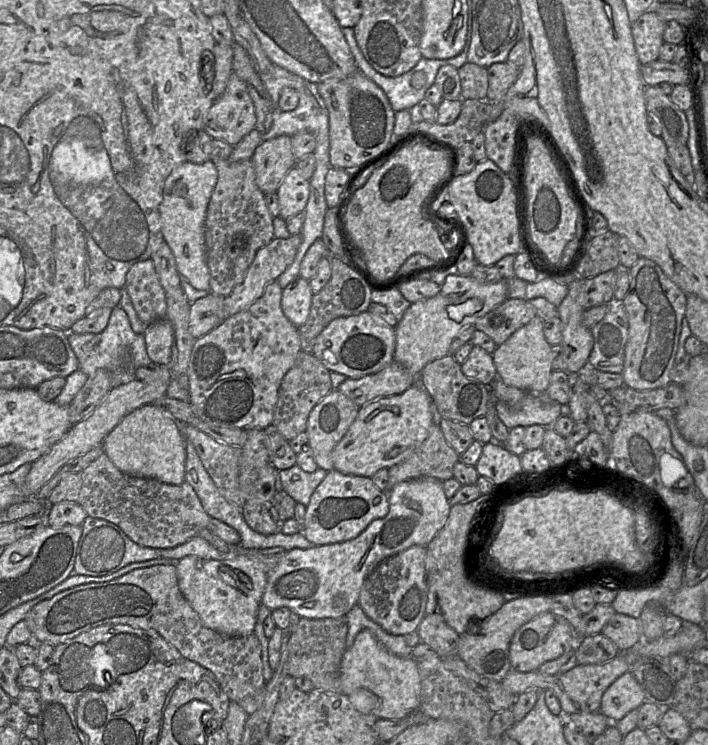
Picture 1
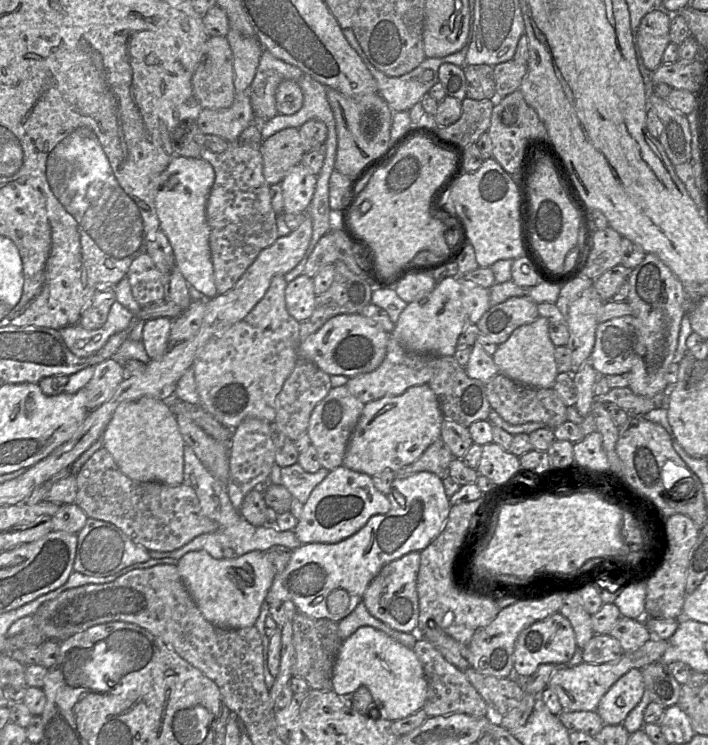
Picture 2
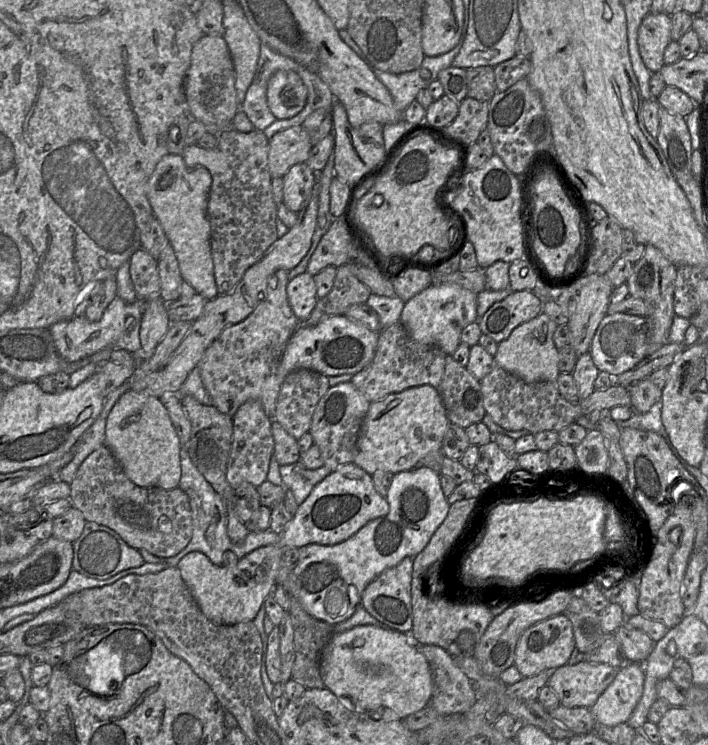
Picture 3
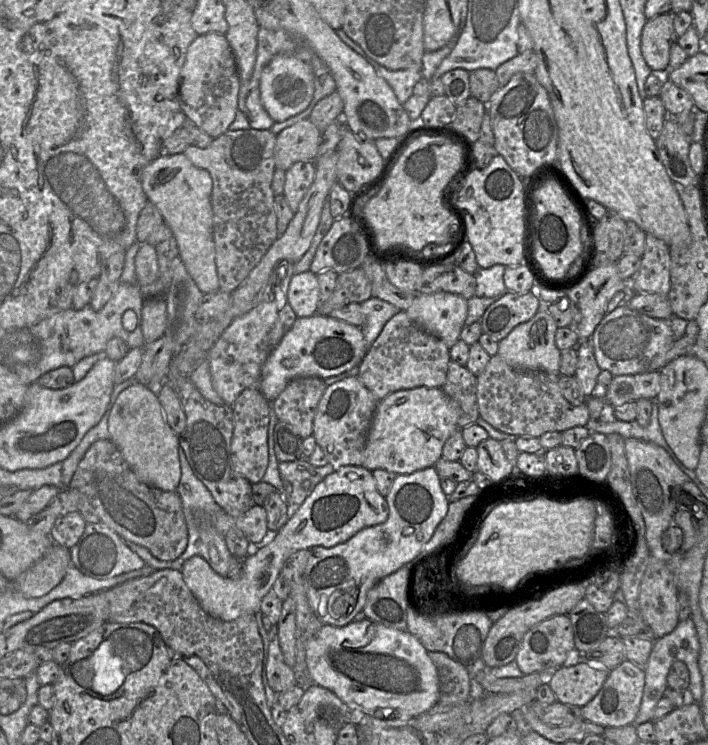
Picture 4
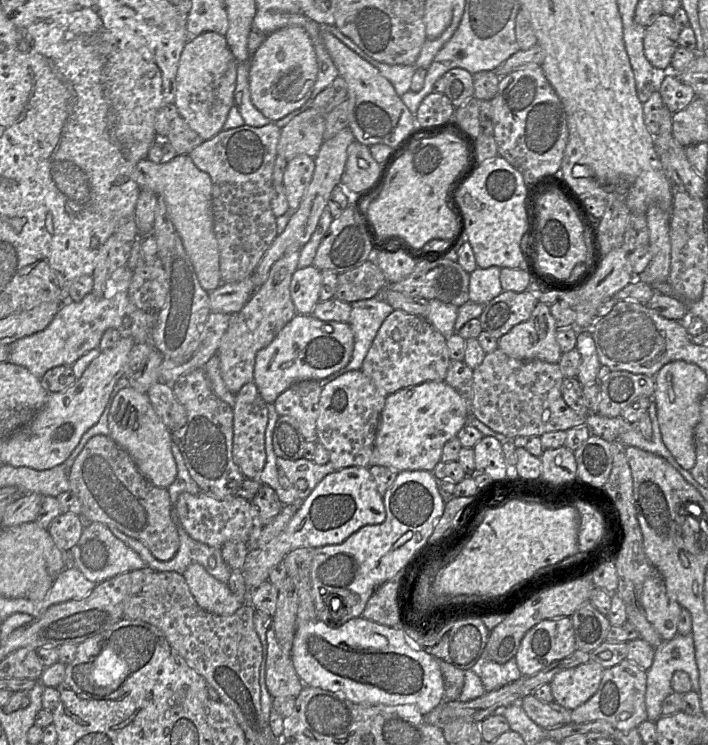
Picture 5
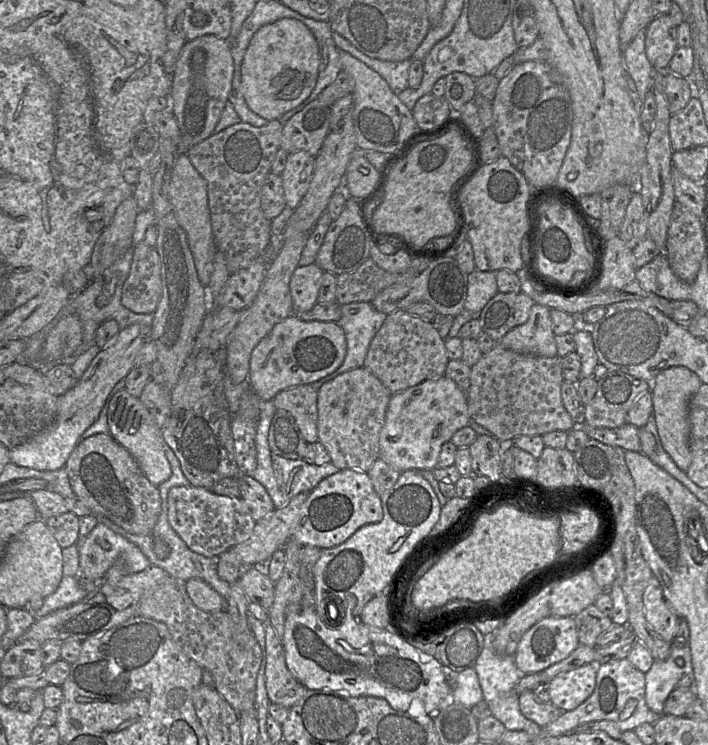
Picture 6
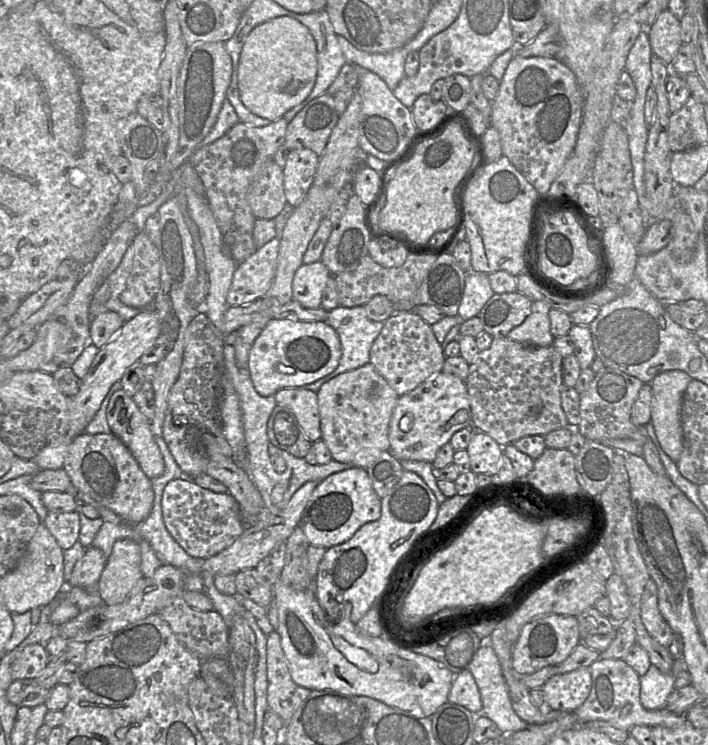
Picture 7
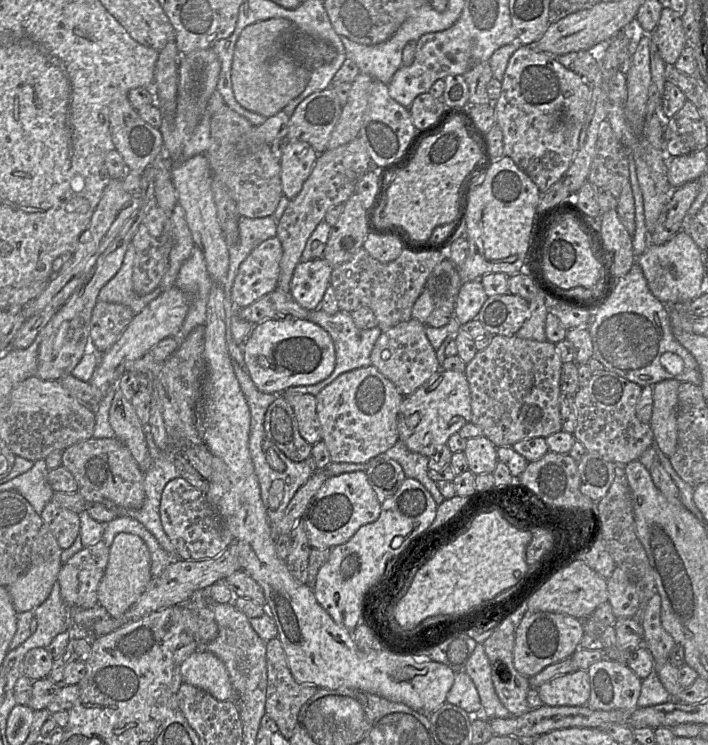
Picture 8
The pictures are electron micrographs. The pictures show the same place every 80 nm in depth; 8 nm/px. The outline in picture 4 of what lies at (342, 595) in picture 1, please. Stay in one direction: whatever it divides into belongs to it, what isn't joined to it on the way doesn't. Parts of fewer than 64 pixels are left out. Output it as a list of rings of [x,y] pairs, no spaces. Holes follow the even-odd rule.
[[[434,466],[412,474],[397,475],[385,497],[389,506],[389,517],[384,523],[364,528],[348,541],[334,547],[317,546],[310,549],[303,574],[304,587],[312,611],[324,625],[342,627],[354,621],[363,611],[369,590],[383,578],[418,557],[448,512],[449,499],[441,488],[440,479]]]

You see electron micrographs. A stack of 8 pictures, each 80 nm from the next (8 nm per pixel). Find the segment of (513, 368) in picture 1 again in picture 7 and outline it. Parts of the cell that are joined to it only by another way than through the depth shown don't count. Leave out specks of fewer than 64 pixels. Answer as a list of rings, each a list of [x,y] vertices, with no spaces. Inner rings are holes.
[[[533,301],[531,313],[522,324],[512,329],[507,337],[511,340],[534,346],[553,345],[554,336],[550,331],[549,311],[551,307],[543,301]]]

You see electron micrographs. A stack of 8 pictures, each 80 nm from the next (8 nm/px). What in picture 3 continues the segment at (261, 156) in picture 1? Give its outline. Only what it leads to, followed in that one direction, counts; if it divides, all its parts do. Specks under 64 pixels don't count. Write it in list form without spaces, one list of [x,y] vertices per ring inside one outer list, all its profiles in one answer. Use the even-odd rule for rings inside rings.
[[[302,125],[275,133],[269,139],[268,169],[272,178],[283,178],[295,164],[306,163],[312,150],[309,134]]]

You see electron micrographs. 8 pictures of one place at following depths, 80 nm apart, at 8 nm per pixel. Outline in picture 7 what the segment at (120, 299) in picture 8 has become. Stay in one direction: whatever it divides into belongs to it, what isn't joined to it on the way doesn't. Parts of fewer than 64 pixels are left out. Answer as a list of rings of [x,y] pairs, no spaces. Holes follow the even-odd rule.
[[[130,245],[126,249],[118,267],[94,294],[89,307],[90,322],[97,315],[107,311],[117,312],[125,322],[142,312],[155,311],[154,301],[144,307],[133,308],[124,305],[120,300],[120,295],[125,289],[127,279],[132,270],[133,257],[134,248]],[[106,300],[108,301],[104,303]]]

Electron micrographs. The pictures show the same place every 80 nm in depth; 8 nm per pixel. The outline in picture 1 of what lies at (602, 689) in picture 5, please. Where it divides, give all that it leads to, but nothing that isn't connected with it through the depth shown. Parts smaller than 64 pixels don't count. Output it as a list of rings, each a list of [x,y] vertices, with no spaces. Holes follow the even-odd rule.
[[[626,672],[604,692],[600,712],[611,722],[617,722],[644,702],[644,692],[636,678],[631,672]]]

